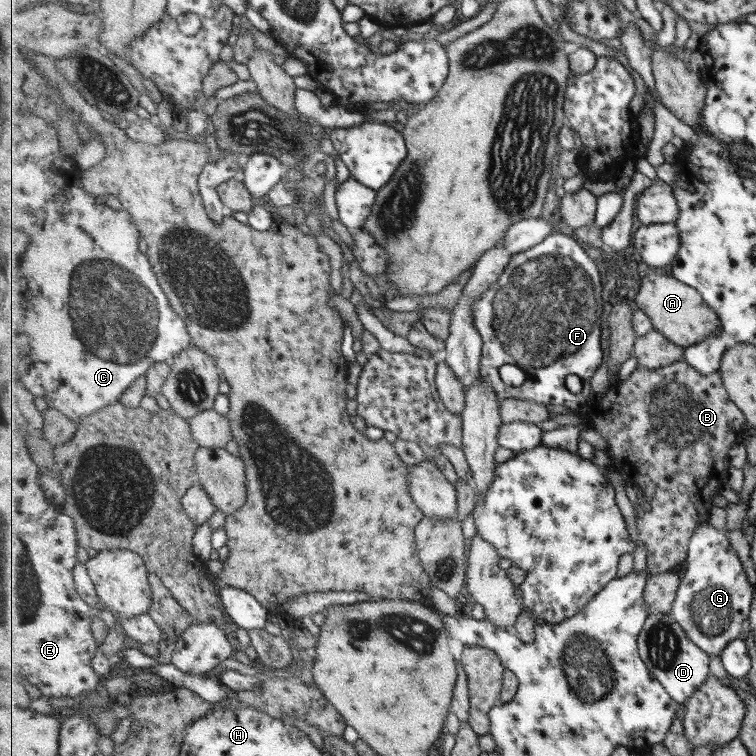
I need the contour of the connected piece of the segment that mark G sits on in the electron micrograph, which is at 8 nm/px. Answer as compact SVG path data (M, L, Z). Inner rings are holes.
M707 522L699 523L695 529L688 555L685 576L682 576L671 614L699 648L721 657L725 647L737 640L748 625L754 584L728 541L725 530L717 530Z

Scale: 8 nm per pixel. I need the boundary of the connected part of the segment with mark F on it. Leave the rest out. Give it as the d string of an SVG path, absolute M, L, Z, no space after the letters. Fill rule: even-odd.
M553 232L553 234L545 238L543 242L533 245L531 248L519 252L519 254L515 254L509 264L505 266L504 274L499 278L499 281L493 283L493 286L491 286L489 290L485 290L485 294L475 302L475 306L473 306L473 321L475 321L475 327L477 327L477 331L481 333L481 338L483 339L482 360L478 380L481 381L481 385L493 385L501 400L533 400L544 405L561 404L569 407L571 410L582 408L589 402L591 389L593 389L591 379L593 379L599 367L603 365L603 360L605 360L605 352L603 352L603 346L601 346L601 324L603 324L601 314L603 314L603 286L601 286L601 272L599 272L597 262L591 260L591 258L587 256L587 252L583 250L583 246L579 246L573 238L559 232ZM505 364L514 364L524 371L526 379L521 385L507 386L507 384L503 382L503 378L501 378L501 374L499 374L499 368L505 366ZM569 374L575 374L582 380L583 389L579 394L573 394L573 392L567 388L567 382L565 382L564 378L567 378Z

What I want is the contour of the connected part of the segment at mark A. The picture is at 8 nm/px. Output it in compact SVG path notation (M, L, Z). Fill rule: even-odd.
M655 269L645 277L636 279L634 285L638 288L634 297L636 304L650 316L655 329L675 344L686 349L705 340L706 336L717 335L717 329L722 332L720 316L701 292L678 280L666 270Z

